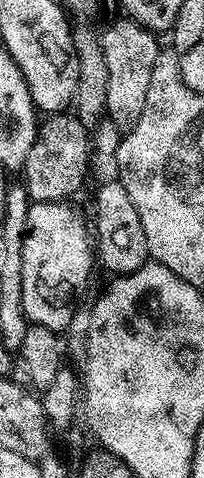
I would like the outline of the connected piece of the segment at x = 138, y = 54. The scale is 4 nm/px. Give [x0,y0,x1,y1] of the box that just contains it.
[99,19,162,131]

